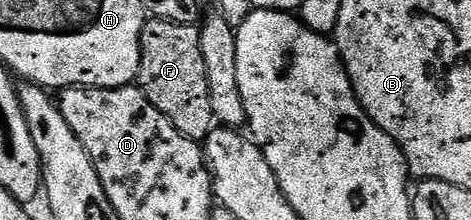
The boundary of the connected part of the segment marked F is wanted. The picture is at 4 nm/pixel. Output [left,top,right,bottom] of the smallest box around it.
[136,20,215,143]

